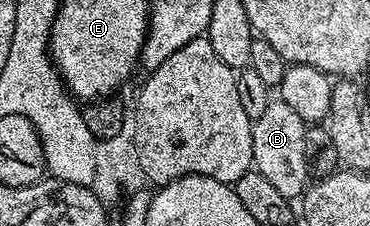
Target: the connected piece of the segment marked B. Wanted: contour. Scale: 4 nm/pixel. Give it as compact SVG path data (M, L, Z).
M273 99L266 106L262 118L252 121L252 162L255 171L267 178L278 190L278 194L285 196L292 202L303 197L309 187L310 169L306 158L306 138L304 129L306 125L298 114L286 102L280 99Z

